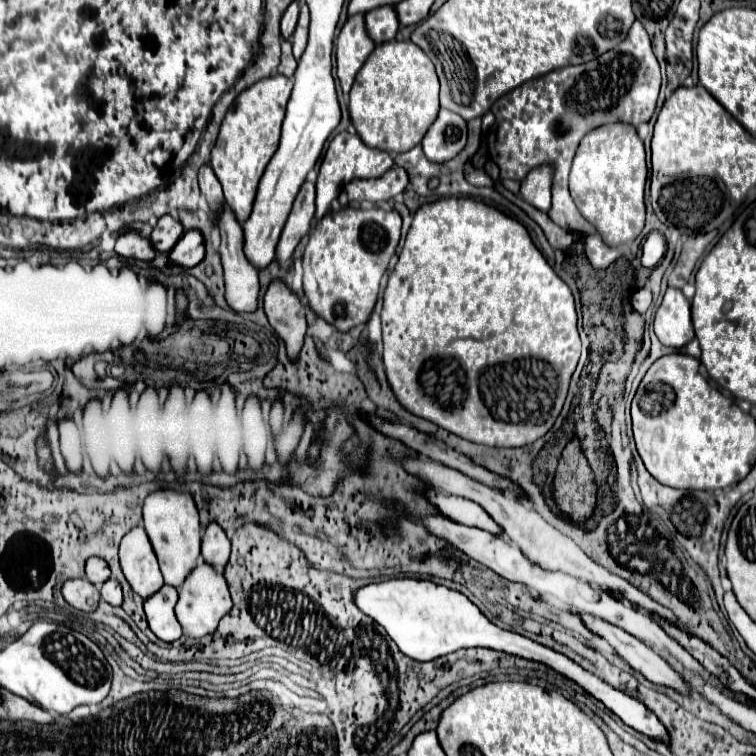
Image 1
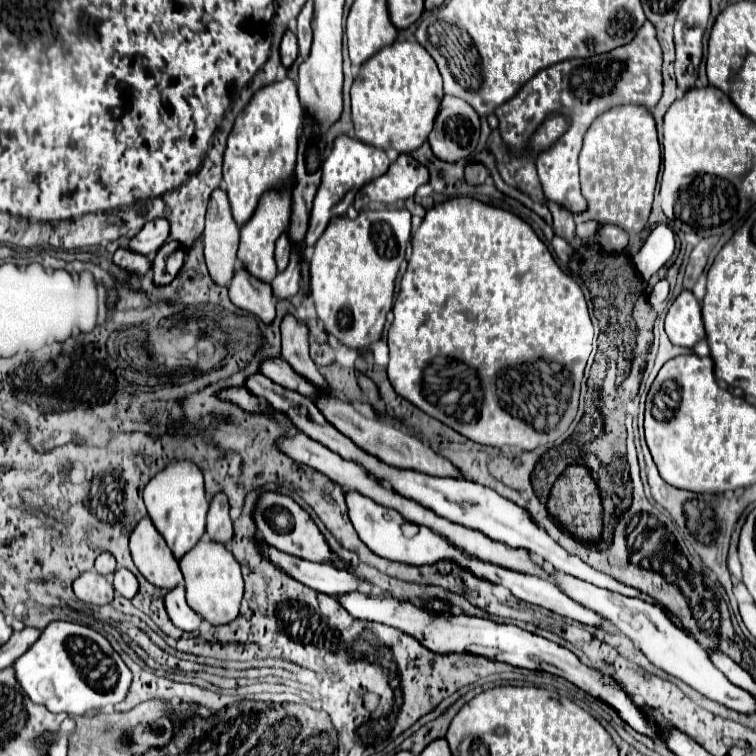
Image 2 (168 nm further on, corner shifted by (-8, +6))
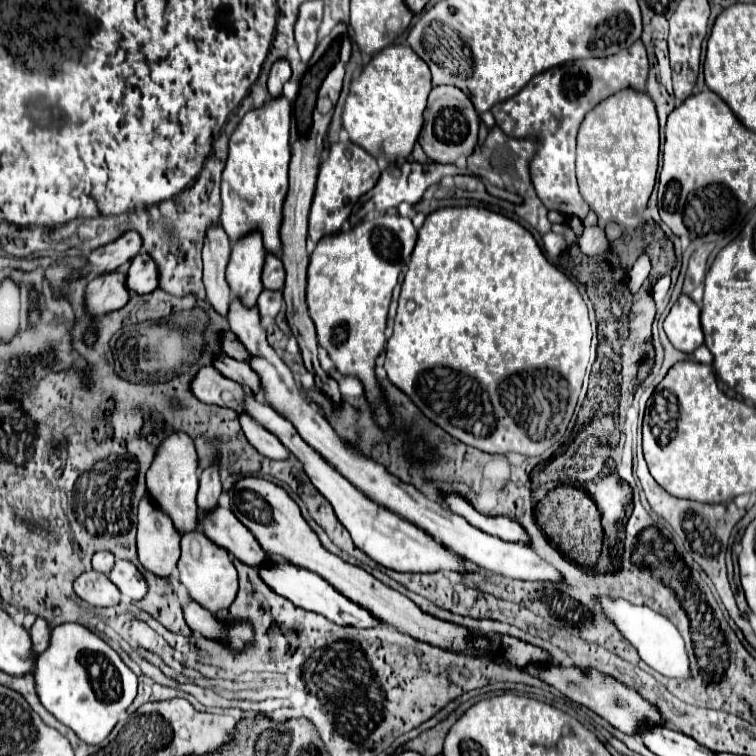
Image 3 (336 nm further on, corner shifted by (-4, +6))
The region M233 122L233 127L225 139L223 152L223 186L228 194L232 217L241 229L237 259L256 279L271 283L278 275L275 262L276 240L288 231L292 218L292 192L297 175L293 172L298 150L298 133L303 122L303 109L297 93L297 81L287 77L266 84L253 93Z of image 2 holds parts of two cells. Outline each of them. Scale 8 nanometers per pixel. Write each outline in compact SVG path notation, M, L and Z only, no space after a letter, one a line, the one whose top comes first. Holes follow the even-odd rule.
M290 77L256 90L245 106L233 122L223 152L223 186L228 194L232 217L239 228L250 220L262 194L283 186L294 173L298 133L303 122L297 81Z
M292 173L283 186L264 192L250 220L240 227L237 259L252 276L265 283L271 283L279 273L275 262L275 244L281 234L289 228L289 221L292 218L292 192L296 179L297 175Z

